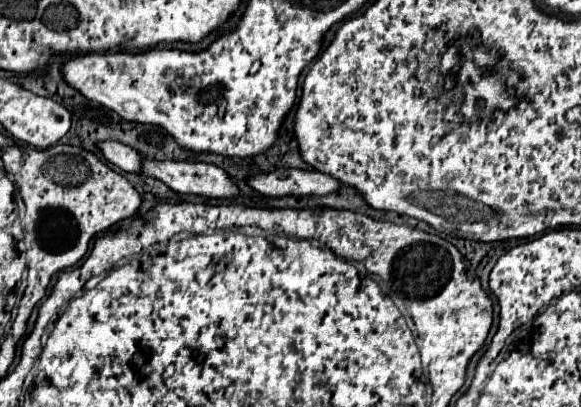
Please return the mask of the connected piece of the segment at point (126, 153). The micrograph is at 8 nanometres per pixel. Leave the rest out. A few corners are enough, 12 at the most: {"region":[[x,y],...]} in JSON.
{"region":[[101,141],[103,157],[123,171],[139,173],[141,155],[119,141]]}

